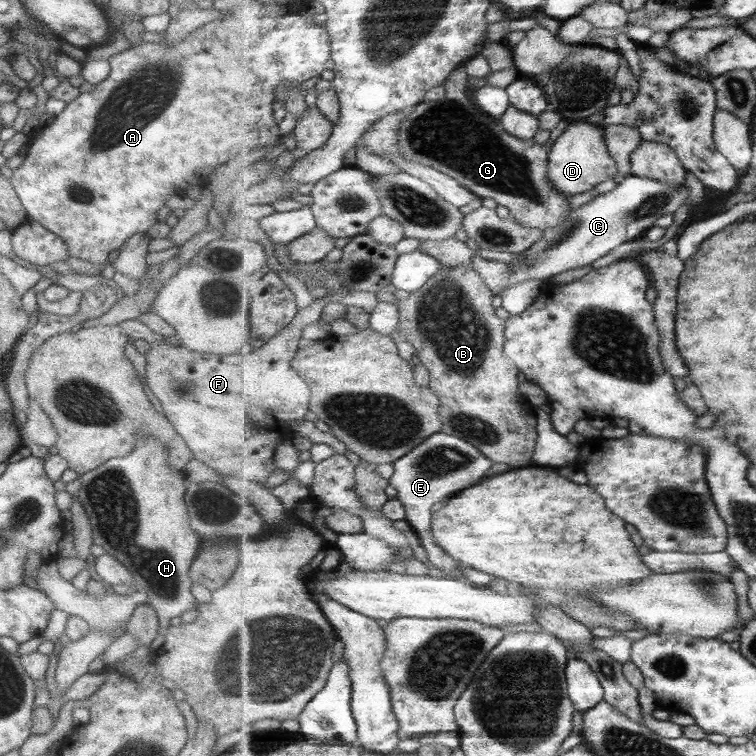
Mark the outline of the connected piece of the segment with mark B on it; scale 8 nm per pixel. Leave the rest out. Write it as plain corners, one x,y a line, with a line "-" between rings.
443,266
442,270
430,279
430,282
425,284
421,290
411,293
409,297
400,301
400,332
402,336
414,347
418,360
423,363
428,369
431,376
430,388
439,396
441,400
441,408
439,408
439,416
443,419
443,432
451,433
453,436
462,437
463,440
471,442
479,451
491,462
502,462
510,465
513,469
522,469
525,467
534,466
533,455
538,444
538,412
537,408
529,403
527,398
523,396
520,390
520,382
523,379
522,375
515,366
515,363
506,355
506,320
503,320
495,314
493,307
492,290
484,283
482,276
472,266

